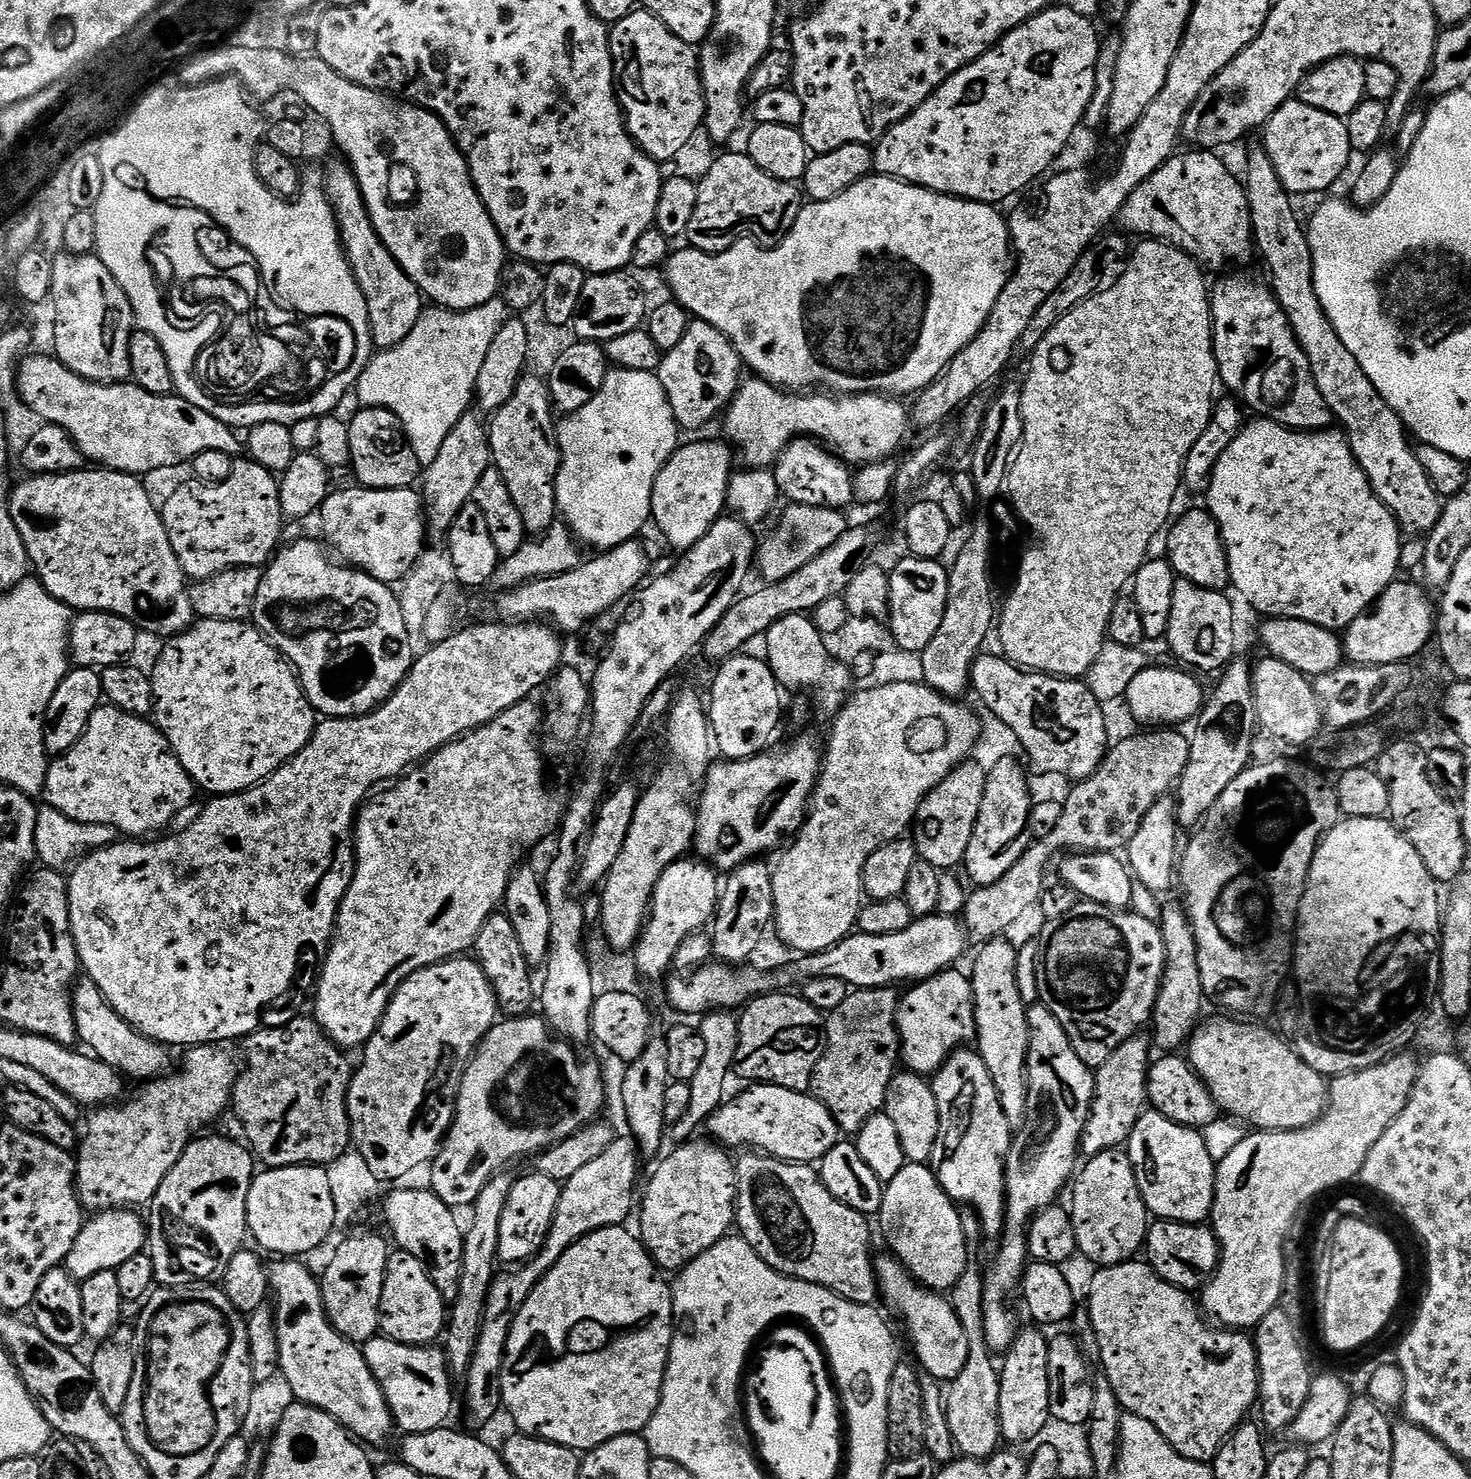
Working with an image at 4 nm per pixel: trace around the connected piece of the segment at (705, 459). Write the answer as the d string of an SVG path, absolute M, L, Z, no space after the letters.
M722 442L683 443L655 479L651 492L652 522L677 552L693 548L725 511L726 492L734 473L732 466L736 456L733 447Z

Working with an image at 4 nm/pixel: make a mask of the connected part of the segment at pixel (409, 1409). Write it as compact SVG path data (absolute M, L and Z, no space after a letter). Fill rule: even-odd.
M373 1338L363 1345L362 1351L374 1378L382 1386L382 1394L392 1411L395 1427L399 1431L401 1428L401 1433L425 1432L449 1423L454 1376L448 1370L448 1358L443 1347Z

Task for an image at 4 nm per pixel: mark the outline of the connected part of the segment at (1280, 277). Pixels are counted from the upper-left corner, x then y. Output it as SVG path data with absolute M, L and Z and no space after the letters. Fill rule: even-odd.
M1256 146L1256 149L1249 154L1248 165L1245 166L1244 172L1242 171L1242 183L1245 192L1248 193L1255 251L1259 255L1260 252L1264 255L1264 264L1272 275L1272 280L1270 279L1272 293L1282 306L1294 330L1296 341L1306 354L1306 362L1310 362L1310 370L1314 374L1318 394L1326 398L1328 411L1332 413L1335 423L1348 437L1348 445L1358 466L1362 466L1374 494L1378 494L1378 498L1382 498L1390 514L1394 514L1401 533L1408 538L1427 537L1428 533L1434 530L1434 526L1438 526L1440 516L1444 512L1445 501L1438 494L1434 482L1430 482L1430 474L1422 470L1422 462L1416 457L1416 448L1410 439L1408 429L1400 421L1399 414L1384 401L1382 394L1378 394L1378 390L1374 390L1374 382L1366 378L1366 370L1362 370L1362 366L1358 366L1358 358L1354 358L1354 354L1346 350L1346 342L1338 338L1338 330L1334 330L1326 310L1322 310L1322 302L1318 302L1318 290L1314 290L1314 262L1308 233L1302 227L1302 220L1300 224L1299 218L1296 217L1296 208L1292 205L1293 197L1282 186L1282 178L1278 178L1278 170L1274 170L1274 162L1263 147Z

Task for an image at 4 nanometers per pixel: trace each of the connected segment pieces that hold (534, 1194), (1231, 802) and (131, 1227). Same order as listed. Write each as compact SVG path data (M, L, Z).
M533 1171L532 1176L524 1176L517 1179L510 1190L510 1198L506 1198L506 1210L502 1210L502 1226L498 1226L498 1260L504 1266L516 1266L528 1260L546 1242L546 1234L554 1222L554 1214L558 1206L558 1198L562 1187L561 1181L544 1176L540 1172Z
M1268 760L1265 764L1253 763L1226 790L1222 790L1222 798L1214 802L1214 806L1208 811L1202 823L1195 829L1192 841L1187 841L1182 855L1178 860L1178 884L1184 887L1184 900L1188 918L1192 922L1192 929L1196 935L1196 945L1198 946L1198 970L1202 974L1202 986L1204 995L1209 1001L1217 1004L1217 1009L1223 1010L1228 1014L1235 1014L1240 1018L1264 1018L1268 1011L1273 1011L1278 997L1285 983L1284 971L1289 971L1290 957L1294 952L1294 937L1296 934L1296 919L1298 910L1302 902L1302 894L1306 890L1308 881L1308 871L1312 865L1312 859L1316 853L1316 847L1323 840L1324 835L1331 830L1334 825L1340 823L1342 813L1340 803L1336 797L1336 789L1323 776L1323 771L1317 770L1311 763L1299 764L1296 760Z
M113 1208L100 1210L93 1218L85 1219L84 1228L74 1238L74 1246L70 1246L70 1254L64 1259L63 1267L77 1282L83 1282L99 1272L111 1272L126 1258L134 1258L134 1254L145 1251L149 1243L149 1229L146 1227L145 1217L136 1210L127 1208Z

